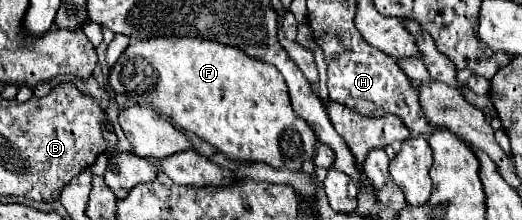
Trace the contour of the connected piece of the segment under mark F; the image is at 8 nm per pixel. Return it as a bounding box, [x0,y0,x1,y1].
[108,36,314,170]

